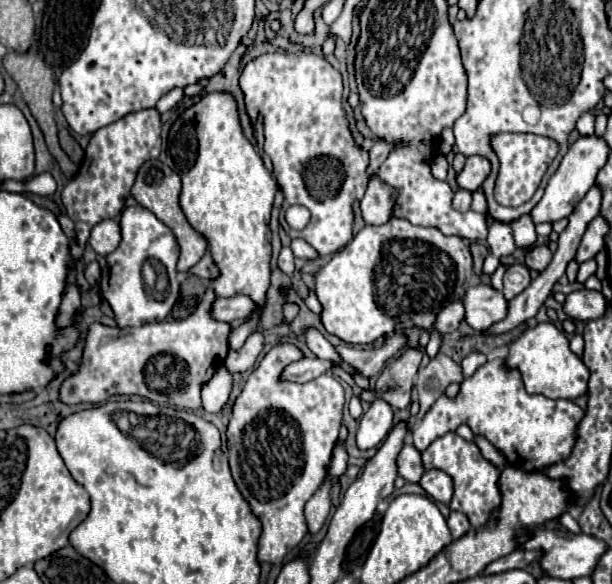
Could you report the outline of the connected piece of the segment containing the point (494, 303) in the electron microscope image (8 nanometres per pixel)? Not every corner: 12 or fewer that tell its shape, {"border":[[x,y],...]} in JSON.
{"border":[[491,284],[469,288],[465,320],[485,330],[507,316],[509,302]]}

